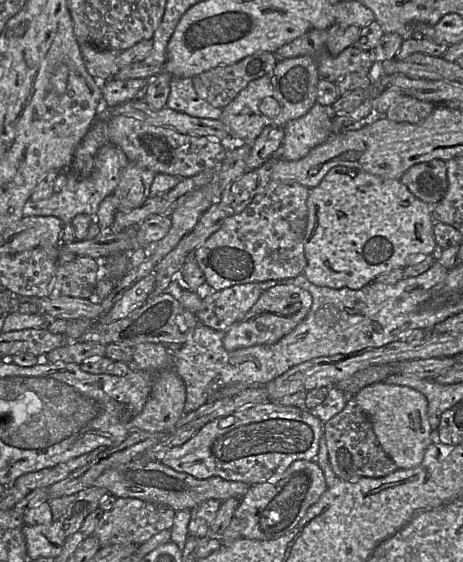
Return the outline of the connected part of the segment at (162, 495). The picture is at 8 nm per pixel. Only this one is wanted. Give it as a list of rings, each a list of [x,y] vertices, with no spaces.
[[[141,457],[105,471],[95,480],[93,486],[104,488],[108,493],[117,498],[138,498],[170,507],[174,511],[190,511],[209,499],[217,499],[221,502],[229,498],[241,500],[250,487],[241,481],[225,480],[218,476],[206,479],[195,478],[188,473],[178,472],[159,461],[152,461]]]

